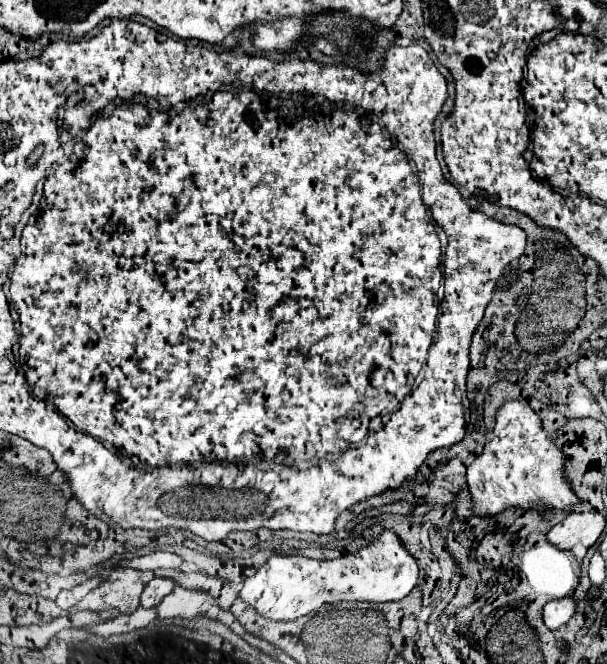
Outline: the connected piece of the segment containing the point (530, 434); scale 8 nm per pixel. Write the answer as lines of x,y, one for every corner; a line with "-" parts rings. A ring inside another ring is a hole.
507,400
495,414
491,440
483,446
483,454
467,468
467,486
473,502
473,514
493,518
507,508
563,512
579,504
575,490
565,478
565,454
551,438
541,418
529,404

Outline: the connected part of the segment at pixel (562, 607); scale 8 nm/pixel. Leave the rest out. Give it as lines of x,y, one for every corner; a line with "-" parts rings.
563,598
561,602
547,602
541,612
543,624
549,630
557,630
573,618
573,612
575,612
575,602
571,598

